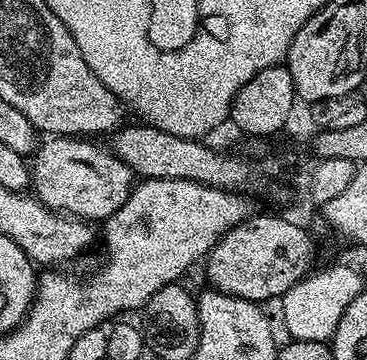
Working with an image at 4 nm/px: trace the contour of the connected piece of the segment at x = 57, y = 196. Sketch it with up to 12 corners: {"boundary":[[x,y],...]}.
{"boundary":[[85,137],[46,138],[31,159],[43,205],[104,221],[134,171]]}

